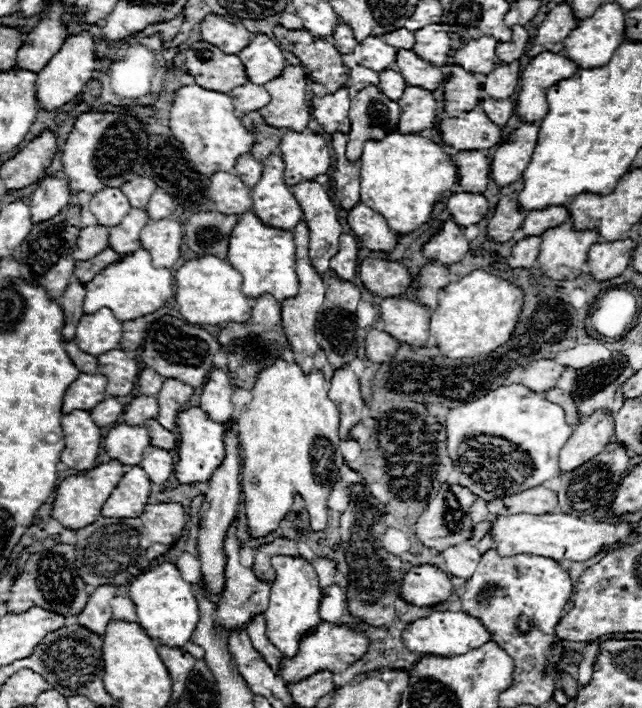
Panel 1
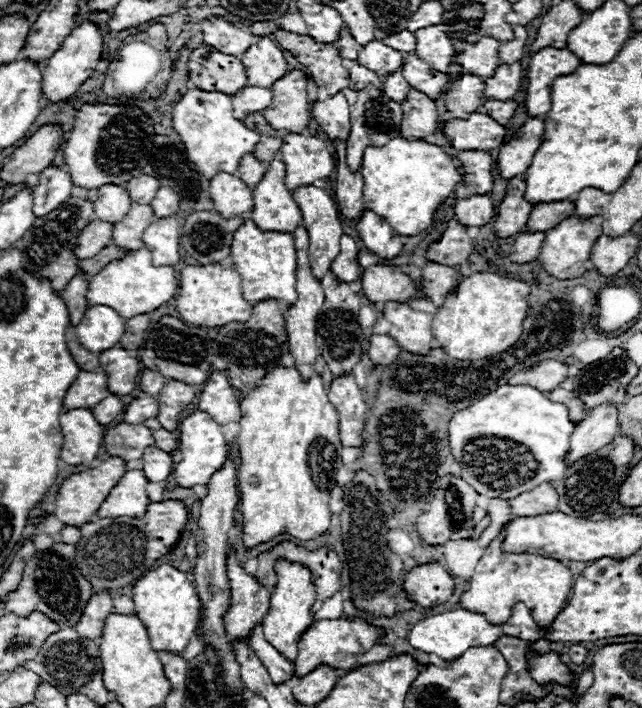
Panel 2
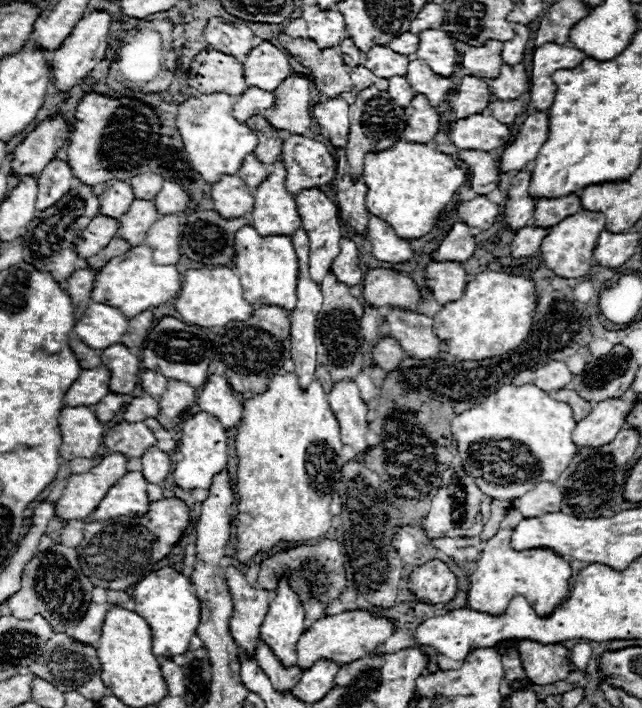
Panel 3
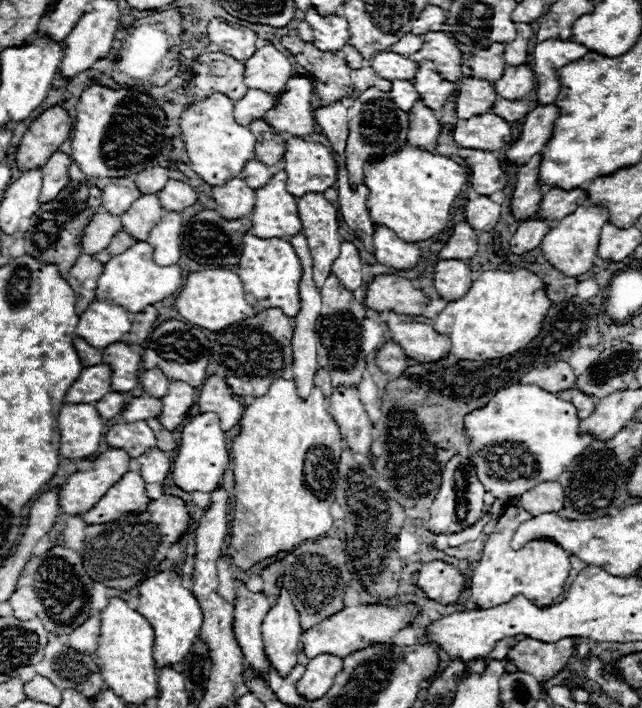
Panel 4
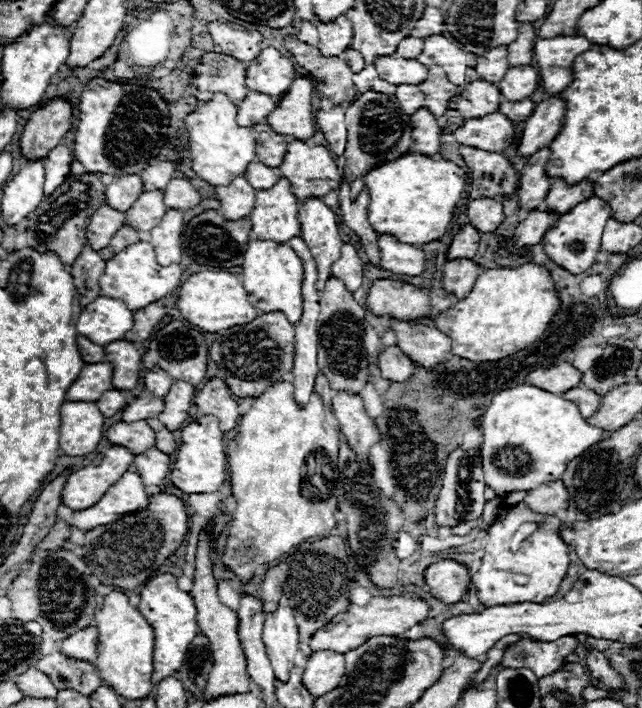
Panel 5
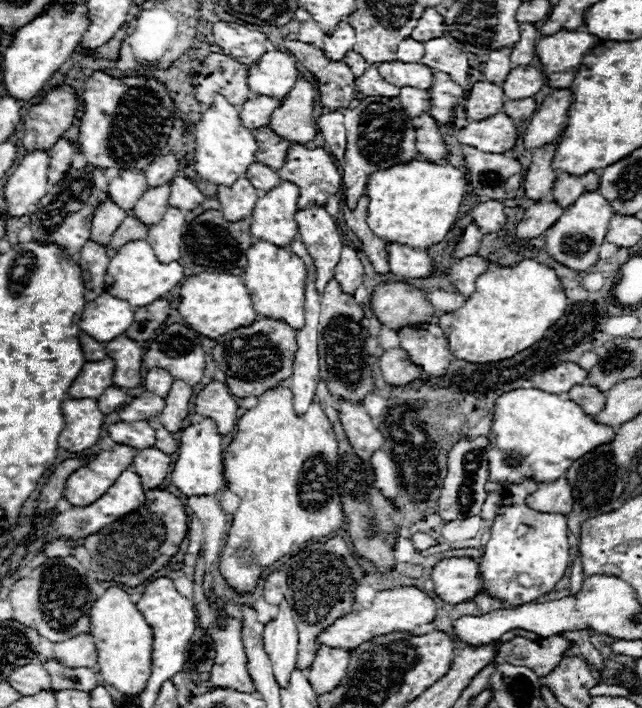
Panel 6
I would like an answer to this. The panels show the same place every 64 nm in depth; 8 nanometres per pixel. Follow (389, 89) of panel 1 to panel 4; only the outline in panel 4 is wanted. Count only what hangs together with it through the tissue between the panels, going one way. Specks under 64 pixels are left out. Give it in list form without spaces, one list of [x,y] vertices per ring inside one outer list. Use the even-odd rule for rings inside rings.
[[[394,80],[390,94],[392,94],[392,100],[396,100],[400,108],[404,108],[404,112],[408,112],[416,104],[416,100],[420,100],[420,94],[416,92],[414,84],[404,80]]]

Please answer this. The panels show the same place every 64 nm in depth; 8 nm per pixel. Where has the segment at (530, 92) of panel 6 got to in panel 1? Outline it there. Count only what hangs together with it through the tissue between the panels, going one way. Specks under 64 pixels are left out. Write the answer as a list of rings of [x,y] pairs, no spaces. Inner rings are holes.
[[[520,62],[512,64],[498,64],[484,82],[484,92],[494,100],[510,98],[518,88],[520,78]]]

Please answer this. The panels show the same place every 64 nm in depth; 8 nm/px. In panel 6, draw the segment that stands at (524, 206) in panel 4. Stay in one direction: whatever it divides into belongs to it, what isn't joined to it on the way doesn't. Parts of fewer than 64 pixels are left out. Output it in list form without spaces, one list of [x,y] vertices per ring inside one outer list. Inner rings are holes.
[[[550,142],[546,146],[540,146],[534,150],[532,164],[524,174],[524,192],[530,200],[542,200],[552,194],[554,182],[558,178],[558,172],[552,168],[552,160],[556,154],[558,144]]]

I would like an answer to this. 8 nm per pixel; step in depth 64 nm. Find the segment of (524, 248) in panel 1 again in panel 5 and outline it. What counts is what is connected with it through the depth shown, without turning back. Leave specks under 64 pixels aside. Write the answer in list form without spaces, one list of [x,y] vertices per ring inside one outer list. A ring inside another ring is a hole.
[[[532,210],[528,214],[526,220],[522,220],[518,226],[516,226],[516,234],[514,234],[514,244],[518,248],[522,246],[532,246],[532,244],[538,244],[542,240],[542,236],[546,234],[548,228],[552,228],[552,224],[558,220],[558,214],[556,212],[550,212],[550,210]]]

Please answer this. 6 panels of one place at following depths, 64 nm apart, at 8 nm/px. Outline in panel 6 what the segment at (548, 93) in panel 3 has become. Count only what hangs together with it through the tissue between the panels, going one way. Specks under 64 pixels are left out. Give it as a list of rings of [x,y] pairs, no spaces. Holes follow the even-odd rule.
[[[560,30],[552,36],[542,36],[536,44],[536,56],[542,72],[552,88],[570,88],[584,54],[600,40],[584,30]]]

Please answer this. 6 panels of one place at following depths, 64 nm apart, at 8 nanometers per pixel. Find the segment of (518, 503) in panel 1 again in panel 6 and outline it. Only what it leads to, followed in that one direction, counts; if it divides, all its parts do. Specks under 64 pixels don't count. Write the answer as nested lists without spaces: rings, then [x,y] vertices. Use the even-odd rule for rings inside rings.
[[[560,478],[554,484],[544,484],[536,492],[532,492],[526,498],[526,504],[530,508],[540,510],[540,512],[562,512],[562,514],[568,514],[568,512],[572,512],[574,498],[572,498],[572,490],[570,490],[568,480]]]

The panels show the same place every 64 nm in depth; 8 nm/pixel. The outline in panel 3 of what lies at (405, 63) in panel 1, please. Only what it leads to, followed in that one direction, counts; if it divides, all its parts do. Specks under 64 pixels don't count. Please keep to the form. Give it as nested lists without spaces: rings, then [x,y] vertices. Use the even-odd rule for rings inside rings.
[[[412,60],[408,64],[408,74],[406,80],[412,84],[412,88],[420,94],[426,96],[426,100],[436,108],[440,106],[440,102],[444,102],[446,94],[450,90],[454,90],[454,80],[452,78],[444,78],[438,76],[430,70],[426,60]]]

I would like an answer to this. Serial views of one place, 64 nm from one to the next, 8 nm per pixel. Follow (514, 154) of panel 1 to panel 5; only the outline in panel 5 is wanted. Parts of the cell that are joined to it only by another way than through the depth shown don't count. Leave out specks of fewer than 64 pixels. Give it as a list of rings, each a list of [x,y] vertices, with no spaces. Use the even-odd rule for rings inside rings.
[[[560,94],[540,102],[534,108],[532,116],[528,116],[526,120],[526,132],[520,140],[518,152],[530,156],[536,150],[548,146],[558,136],[564,122],[564,114],[566,114],[566,102]]]

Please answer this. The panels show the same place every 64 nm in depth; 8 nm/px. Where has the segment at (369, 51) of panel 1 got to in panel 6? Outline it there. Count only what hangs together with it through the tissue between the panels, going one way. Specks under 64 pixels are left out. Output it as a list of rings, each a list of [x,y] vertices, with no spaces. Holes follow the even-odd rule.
[[[384,62],[378,64],[380,74],[384,80],[396,86],[412,86],[420,90],[428,90],[434,84],[434,70],[424,64],[410,64],[410,62]]]

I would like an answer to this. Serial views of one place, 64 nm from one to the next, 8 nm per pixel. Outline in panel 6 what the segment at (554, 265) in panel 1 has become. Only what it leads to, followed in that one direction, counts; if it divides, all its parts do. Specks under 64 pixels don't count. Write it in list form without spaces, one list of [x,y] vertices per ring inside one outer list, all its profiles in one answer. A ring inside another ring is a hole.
[[[598,190],[596,192],[584,192],[546,230],[546,252],[552,258],[556,258],[560,264],[564,264],[572,270],[580,270],[580,272],[588,270],[592,264],[598,262],[598,248],[604,242],[604,236],[608,232],[612,216],[614,216],[614,210],[612,210],[610,202]]]

